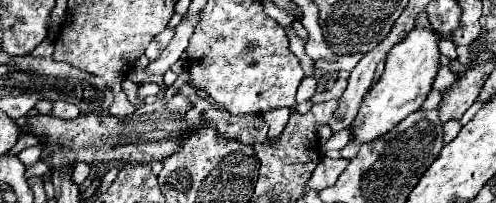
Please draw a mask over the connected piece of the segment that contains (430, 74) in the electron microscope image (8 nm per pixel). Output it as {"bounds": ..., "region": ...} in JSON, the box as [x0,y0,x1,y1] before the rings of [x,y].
{"bounds":[353,26,441,144],"region":[[[415,26],[401,42],[397,42],[385,58],[383,76],[365,96],[357,118],[353,120],[353,138],[361,144],[371,142],[381,134],[389,132],[393,126],[397,126],[403,118],[419,110],[437,76],[439,58],[441,58],[439,34],[431,28]]]}

